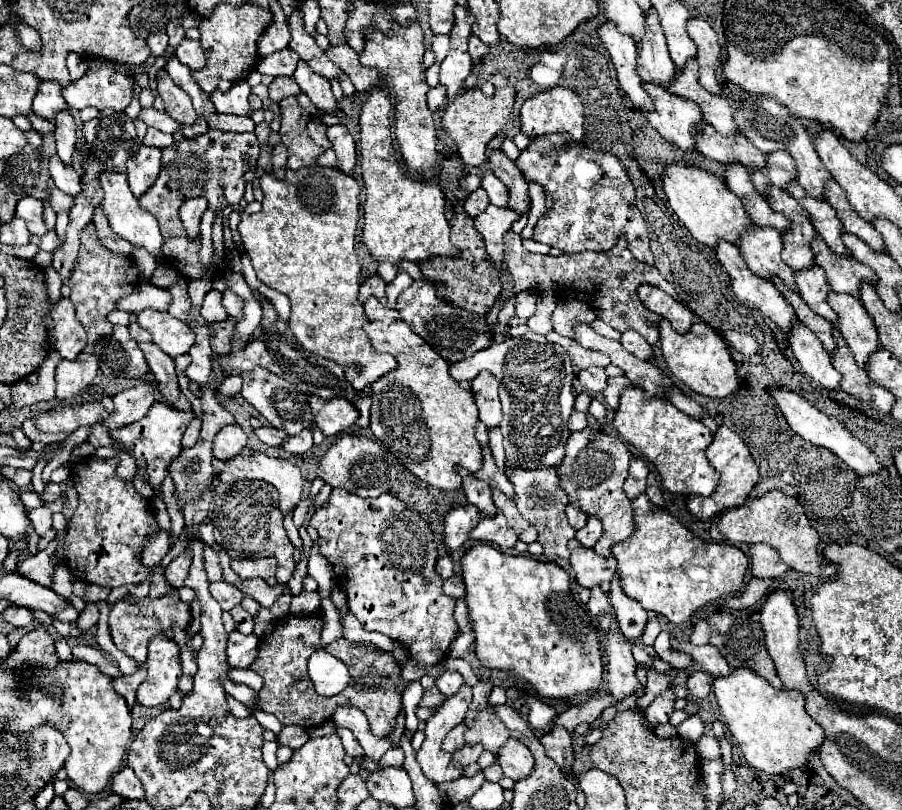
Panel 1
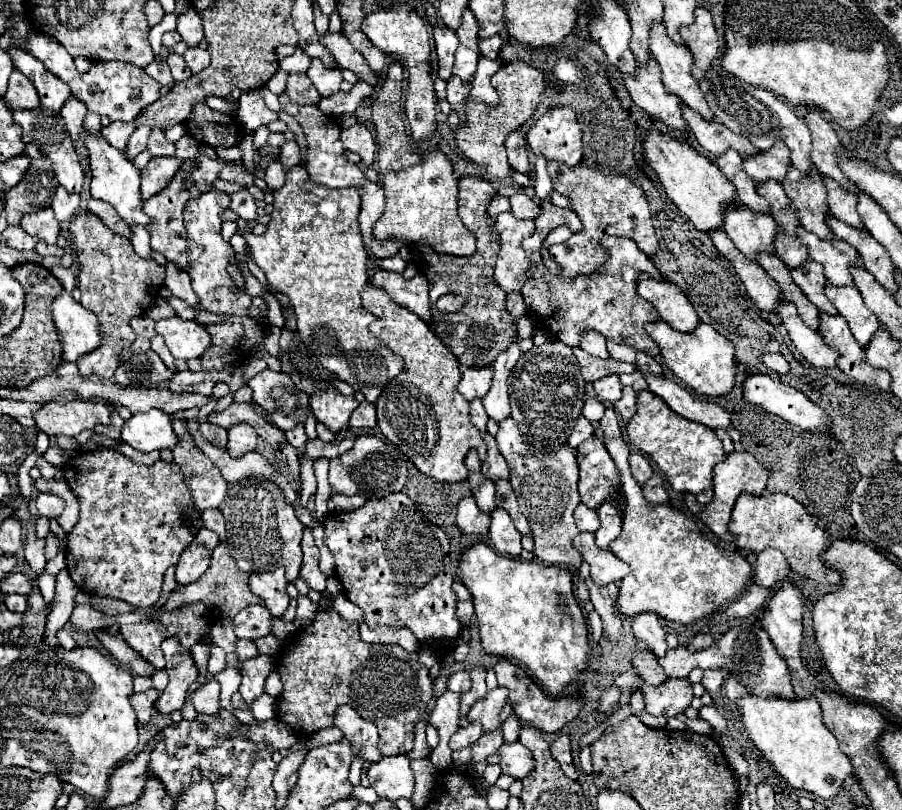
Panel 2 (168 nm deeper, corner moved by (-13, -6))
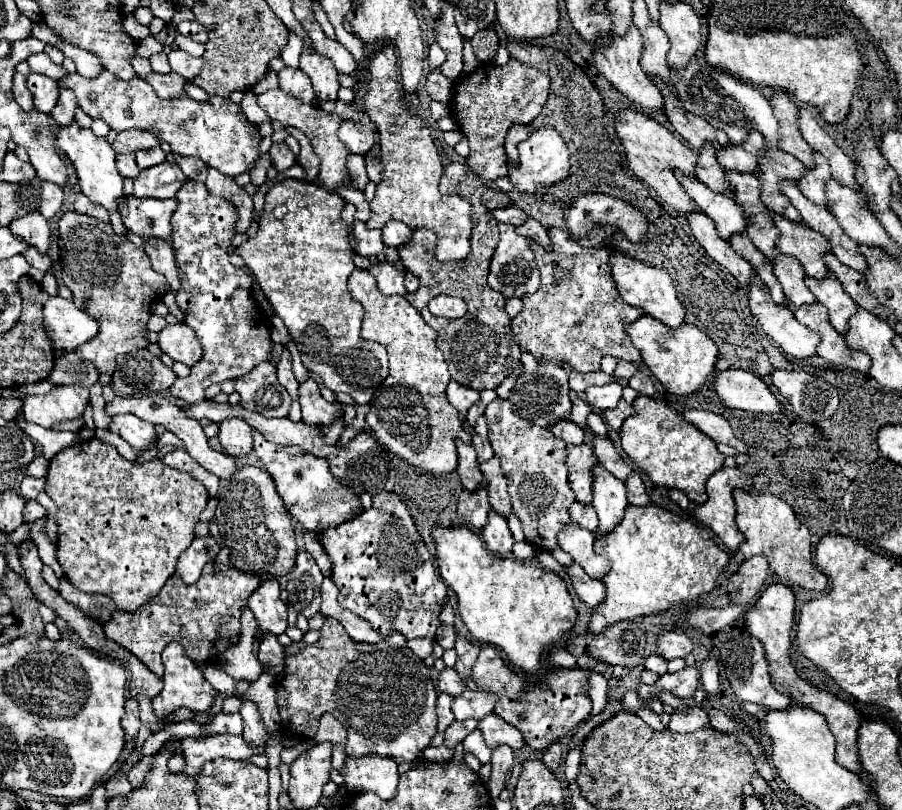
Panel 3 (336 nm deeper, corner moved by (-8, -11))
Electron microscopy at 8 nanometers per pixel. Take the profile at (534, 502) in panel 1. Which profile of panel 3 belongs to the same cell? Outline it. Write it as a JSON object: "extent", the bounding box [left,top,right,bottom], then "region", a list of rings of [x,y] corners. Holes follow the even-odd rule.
{"extent":[484,398,576,552],"region":[[[508,398],[506,400],[494,400],[486,408],[484,416],[486,416],[488,428],[490,428],[488,438],[490,438],[490,444],[494,448],[494,454],[500,458],[502,472],[508,478],[508,492],[510,492],[512,508],[514,508],[514,514],[522,522],[524,536],[540,552],[552,552],[554,548],[558,548],[558,540],[556,540],[558,532],[570,522],[568,508],[576,500],[574,492],[572,492],[572,488],[568,484],[568,466],[566,466],[566,454],[568,452],[566,452],[566,444],[562,440],[558,440],[552,434],[552,430],[530,424],[528,420],[522,420],[518,410],[514,410],[514,402],[510,402]]]}

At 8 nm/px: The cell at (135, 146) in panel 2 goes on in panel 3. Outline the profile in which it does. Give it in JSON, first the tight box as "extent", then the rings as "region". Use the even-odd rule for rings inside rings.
{"extent":[116,152,138,178],"region":[[[126,152],[126,154],[118,154],[116,156],[116,166],[118,166],[118,172],[122,176],[130,176],[130,178],[136,178],[138,176],[138,164],[136,164],[136,156]]]}

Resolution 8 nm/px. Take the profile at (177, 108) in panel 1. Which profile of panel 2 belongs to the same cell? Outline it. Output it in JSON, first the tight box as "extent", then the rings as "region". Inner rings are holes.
{"extent":[145,57,175,87],"region":[[[155,57],[147,67],[145,67],[147,75],[153,77],[157,83],[161,83],[163,87],[173,87],[175,79],[171,77],[171,71],[167,69],[167,63],[161,57]]]}

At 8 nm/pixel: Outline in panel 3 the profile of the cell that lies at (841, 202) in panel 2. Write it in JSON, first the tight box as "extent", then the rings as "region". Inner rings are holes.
{"extent":[798,152,832,208],"region":[[[816,152],[814,158],[816,158],[816,166],[812,170],[806,170],[804,172],[802,180],[798,182],[798,188],[814,204],[824,206],[824,208],[830,208],[830,202],[826,198],[826,184],[828,184],[828,180],[832,180],[830,166],[828,166],[826,158],[822,158],[822,154]]]}

